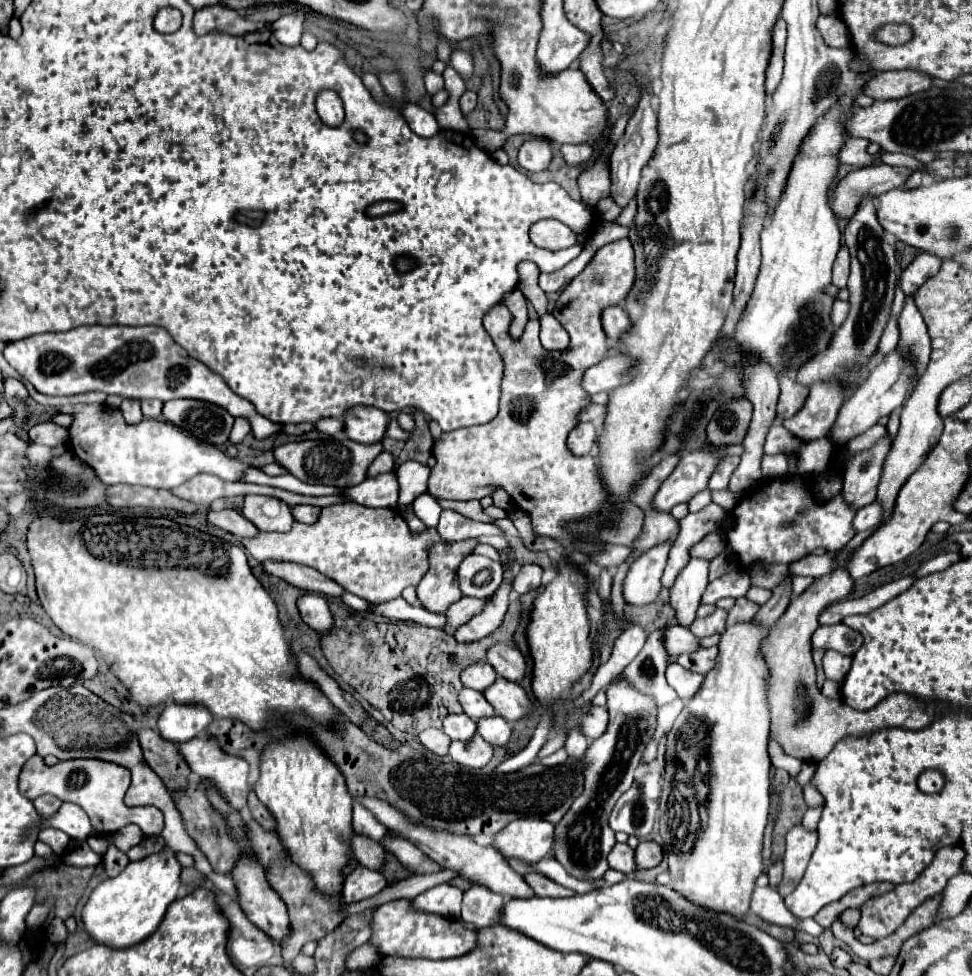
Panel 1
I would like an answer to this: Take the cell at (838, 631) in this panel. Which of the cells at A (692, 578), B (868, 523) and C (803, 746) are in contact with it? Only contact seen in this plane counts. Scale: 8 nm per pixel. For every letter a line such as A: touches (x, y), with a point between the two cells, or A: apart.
A: apart
B: apart
C: touches (811, 637)

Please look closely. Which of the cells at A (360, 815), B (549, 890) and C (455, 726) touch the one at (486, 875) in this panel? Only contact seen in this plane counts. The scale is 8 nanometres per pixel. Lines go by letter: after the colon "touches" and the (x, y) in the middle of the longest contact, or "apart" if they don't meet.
A: touches (373, 815)
B: touches (529, 885)
C: apart

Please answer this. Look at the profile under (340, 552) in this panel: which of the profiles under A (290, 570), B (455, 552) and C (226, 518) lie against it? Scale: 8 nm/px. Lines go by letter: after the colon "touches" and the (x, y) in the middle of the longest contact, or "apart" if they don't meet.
A: touches (309, 567)
B: touches (428, 559)
C: touches (250, 536)

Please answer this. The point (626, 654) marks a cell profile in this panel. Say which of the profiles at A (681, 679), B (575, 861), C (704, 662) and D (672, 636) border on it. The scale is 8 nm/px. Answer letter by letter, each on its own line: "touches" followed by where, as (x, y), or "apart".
A: apart
B: touches (613, 679)
C: apart
D: apart

